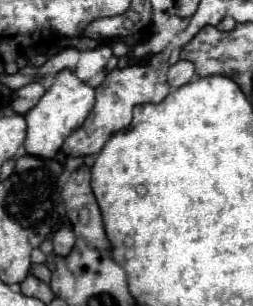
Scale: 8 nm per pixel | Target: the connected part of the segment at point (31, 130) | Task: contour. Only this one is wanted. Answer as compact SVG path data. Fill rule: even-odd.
M70 70L58 72L54 84L46 90L40 102L24 116L28 122L28 134L24 142L26 152L32 156L40 156L40 158L54 158L56 152L62 148L64 140L76 128L82 126L82 120L86 120L92 106L94 106L94 88L78 80L78 76Z

